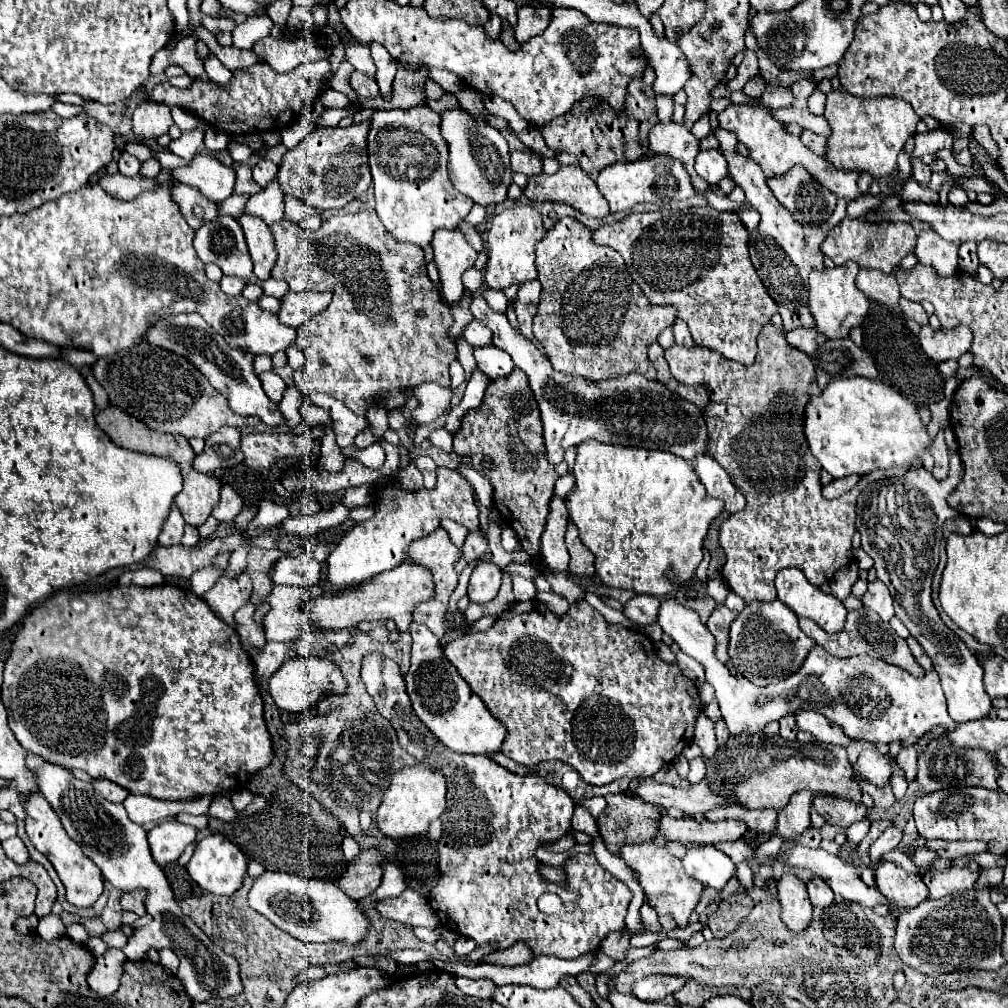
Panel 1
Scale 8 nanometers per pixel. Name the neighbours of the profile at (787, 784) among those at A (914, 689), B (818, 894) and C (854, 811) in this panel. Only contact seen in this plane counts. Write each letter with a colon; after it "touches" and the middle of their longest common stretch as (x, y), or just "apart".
A: touches (746, 735)
B: apart
C: touches (844, 797)

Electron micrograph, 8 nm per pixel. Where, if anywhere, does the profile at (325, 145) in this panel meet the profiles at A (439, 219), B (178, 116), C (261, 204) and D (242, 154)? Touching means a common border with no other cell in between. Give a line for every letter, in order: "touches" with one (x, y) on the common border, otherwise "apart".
A: touches (368, 153)
B: apart
C: touches (280, 186)
D: apart

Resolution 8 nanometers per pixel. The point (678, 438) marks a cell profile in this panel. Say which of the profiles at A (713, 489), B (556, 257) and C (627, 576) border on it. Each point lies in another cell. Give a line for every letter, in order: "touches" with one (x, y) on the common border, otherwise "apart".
A: touches (699, 455)
B: touches (593, 380)
C: touches (638, 446)

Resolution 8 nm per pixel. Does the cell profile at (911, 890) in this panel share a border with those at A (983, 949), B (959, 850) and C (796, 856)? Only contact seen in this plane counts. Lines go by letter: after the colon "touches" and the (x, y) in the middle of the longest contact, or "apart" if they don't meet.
A: touches (912, 907)
B: apart
C: touches (887, 897)

